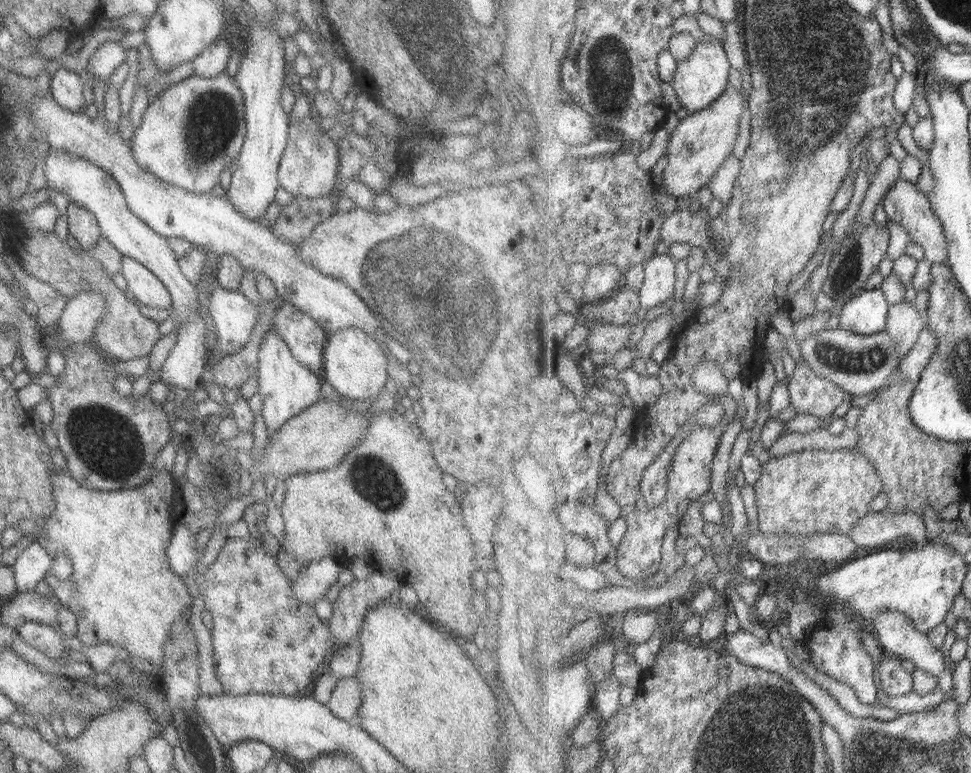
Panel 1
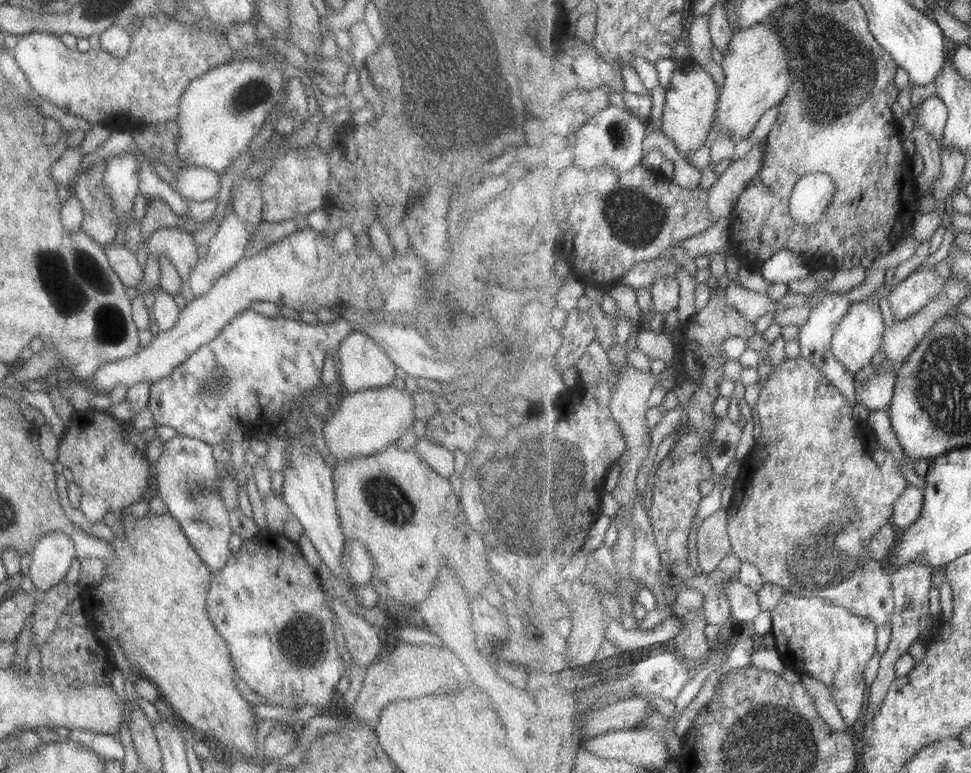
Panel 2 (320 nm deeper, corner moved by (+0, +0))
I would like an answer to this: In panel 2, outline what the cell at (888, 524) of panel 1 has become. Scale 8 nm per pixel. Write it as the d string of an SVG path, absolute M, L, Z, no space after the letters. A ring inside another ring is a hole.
M908 485L894 504L893 524L900 530L908 529L919 520L924 507L924 490Z

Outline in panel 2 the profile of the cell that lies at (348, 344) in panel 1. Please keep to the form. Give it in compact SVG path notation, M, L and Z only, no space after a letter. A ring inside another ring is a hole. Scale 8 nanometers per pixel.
M352 331L341 340L335 354L338 356L339 380L341 393L349 394L366 389L389 387L395 373L395 366L389 361L385 352L377 343L369 340L365 334Z

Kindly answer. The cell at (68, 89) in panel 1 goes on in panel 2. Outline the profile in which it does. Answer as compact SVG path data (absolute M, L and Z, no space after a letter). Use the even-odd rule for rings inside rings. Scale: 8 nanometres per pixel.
M161 13L156 15L147 15L142 16L138 20L136 27L131 33L130 43L125 53L125 56L116 57L110 54L107 54L103 49L89 49L88 51L81 52L75 49L68 49L60 40L58 36L48 32L30 32L29 34L19 35L17 37L15 46L10 50L13 58L15 59L15 64L19 67L19 70L23 73L27 84L32 89L33 93L36 93L37 96L40 96L45 102L48 102L50 105L61 109L65 114L83 119L85 122L91 125L100 125L105 128L105 130L117 130L119 128L123 130L125 124L129 124L129 117L135 116L137 122L146 121L151 124L155 123L164 123L165 121L173 121L178 115L178 100L182 95L182 92L185 90L185 87L188 85L190 80L201 76L204 72L207 72L210 68L219 66L220 64L227 63L232 59L231 48L226 41L224 33L219 34L213 30L210 30L209 27L195 27L192 25L192 22L189 24L183 24L177 20L169 19Z

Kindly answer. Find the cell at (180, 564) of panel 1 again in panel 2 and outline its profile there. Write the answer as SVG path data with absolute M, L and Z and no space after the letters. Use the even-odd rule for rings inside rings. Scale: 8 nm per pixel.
M173 435L165 441L158 460L153 463L157 488L153 494L160 498L165 513L177 521L197 556L212 571L221 568L231 554L227 547L231 520L218 493L217 470L219 465L211 455L211 445L181 435Z

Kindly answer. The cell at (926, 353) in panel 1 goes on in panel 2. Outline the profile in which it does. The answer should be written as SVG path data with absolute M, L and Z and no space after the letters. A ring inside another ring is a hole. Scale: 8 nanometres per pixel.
M897 370L889 374L881 373L865 382L857 382L857 403L871 411L890 410L895 396Z

